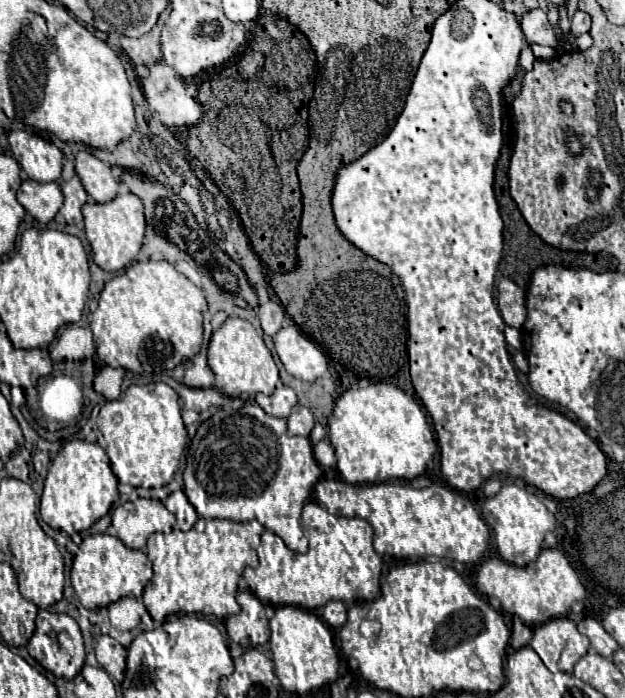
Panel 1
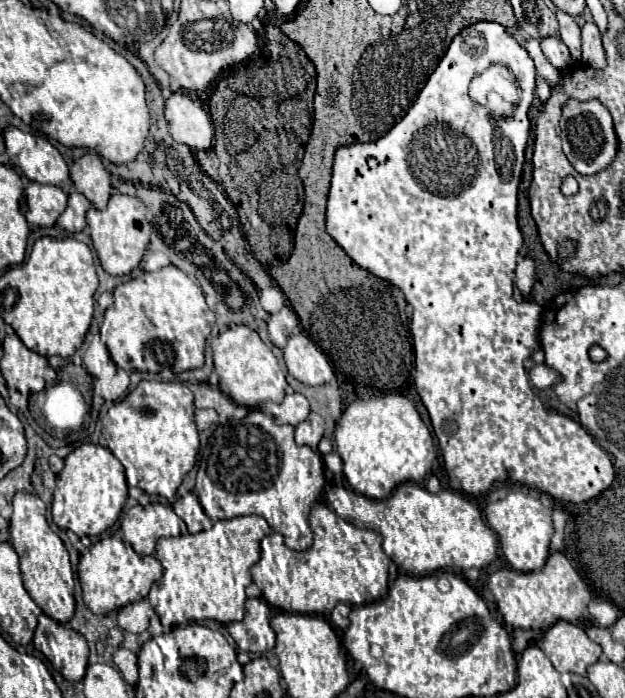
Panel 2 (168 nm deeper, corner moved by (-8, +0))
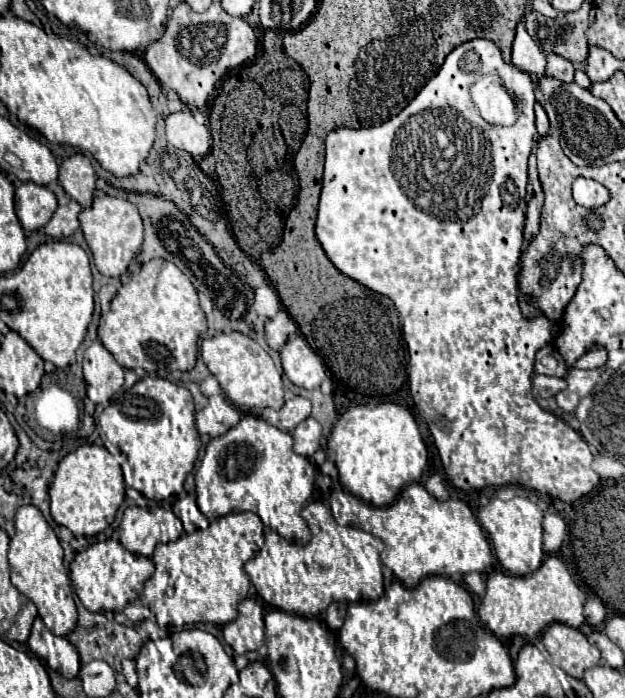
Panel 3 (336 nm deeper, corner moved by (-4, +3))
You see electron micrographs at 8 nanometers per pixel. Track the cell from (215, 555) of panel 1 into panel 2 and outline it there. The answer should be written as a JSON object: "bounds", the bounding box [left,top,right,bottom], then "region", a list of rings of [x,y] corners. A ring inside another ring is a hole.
{"bounds":[148,516,270,628],"region":[[[238,516],[220,520],[208,532],[162,538],[156,546],[156,558],[164,566],[162,578],[152,586],[148,598],[158,612],[164,628],[186,624],[188,620],[236,622],[244,618],[246,586],[250,586],[250,568],[260,558],[260,540],[270,534],[262,516]]]}

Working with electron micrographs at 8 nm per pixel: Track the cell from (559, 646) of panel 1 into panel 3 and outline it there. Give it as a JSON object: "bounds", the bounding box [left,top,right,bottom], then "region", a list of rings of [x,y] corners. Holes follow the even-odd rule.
{"bounds":[542,623,600,679],"region":[[[564,623],[548,625],[542,633],[542,643],[552,657],[552,663],[576,679],[582,679],[586,669],[600,663],[598,647],[590,645],[580,629]]]}

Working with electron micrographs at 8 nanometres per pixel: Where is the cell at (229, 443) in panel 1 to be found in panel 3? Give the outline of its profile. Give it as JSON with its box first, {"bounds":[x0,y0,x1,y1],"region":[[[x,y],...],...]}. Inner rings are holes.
{"bounds":[194,415,316,545],"region":[[[246,415],[238,425],[208,443],[194,475],[196,503],[210,521],[228,513],[252,511],[288,543],[306,545],[310,529],[300,513],[312,495],[314,477],[316,467],[308,457],[292,449],[292,435],[288,431],[276,429],[262,417]]]}

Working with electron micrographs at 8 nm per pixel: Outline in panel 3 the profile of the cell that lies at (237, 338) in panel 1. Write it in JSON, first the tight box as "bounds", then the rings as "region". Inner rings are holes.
{"bounds":[200,331,284,411],"region":[[[240,331],[220,333],[208,337],[200,345],[202,359],[210,373],[218,379],[226,397],[242,411],[250,411],[252,407],[272,407],[280,409],[284,405],[284,385],[282,375],[276,371],[272,357],[248,335]]]}

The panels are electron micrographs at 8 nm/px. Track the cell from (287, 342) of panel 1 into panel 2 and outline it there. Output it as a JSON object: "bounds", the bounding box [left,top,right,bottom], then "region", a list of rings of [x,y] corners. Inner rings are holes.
{"bounds":[284,334,334,386],"region":[[[304,334],[290,336],[284,348],[288,374],[306,386],[320,386],[334,380],[334,370],[326,354]]]}

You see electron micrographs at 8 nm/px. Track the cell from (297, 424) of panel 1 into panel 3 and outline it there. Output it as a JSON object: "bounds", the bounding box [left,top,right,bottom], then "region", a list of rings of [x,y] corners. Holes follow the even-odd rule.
{"bounds":[292,417,322,457],"region":[[[308,417],[294,429],[292,437],[294,437],[294,451],[302,453],[304,457],[312,457],[320,447],[322,425],[314,417]]]}

